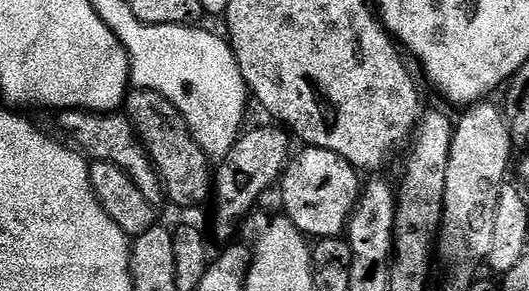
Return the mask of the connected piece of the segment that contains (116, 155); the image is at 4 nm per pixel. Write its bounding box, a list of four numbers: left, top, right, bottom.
[59,109,165,208]

